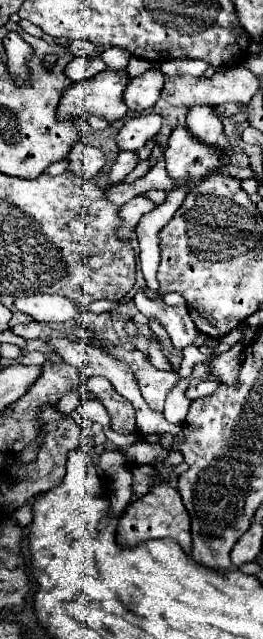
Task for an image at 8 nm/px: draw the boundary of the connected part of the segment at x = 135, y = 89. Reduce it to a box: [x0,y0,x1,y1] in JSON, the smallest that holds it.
[125,64,163,112]

